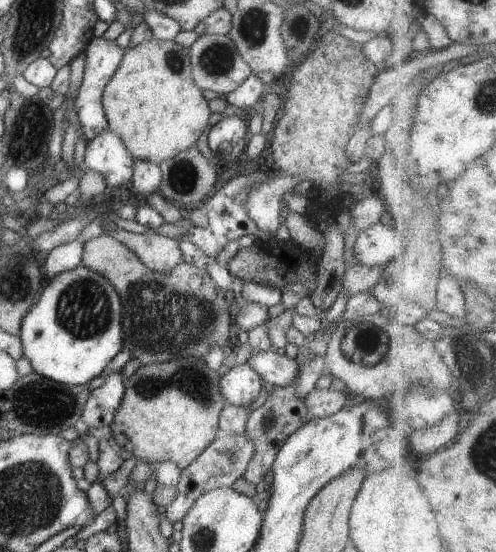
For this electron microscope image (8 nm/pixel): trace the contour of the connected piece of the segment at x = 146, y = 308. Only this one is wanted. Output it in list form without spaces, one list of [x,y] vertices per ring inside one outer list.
[[[109,235],[89,238],[81,248],[80,264],[109,280],[121,298],[122,348],[129,352],[131,359],[138,360],[140,365],[153,365],[153,362],[168,362],[185,356],[204,357],[214,346],[225,353],[228,351],[228,302],[205,270],[181,262],[173,266],[171,272],[151,272],[127,246]]]

